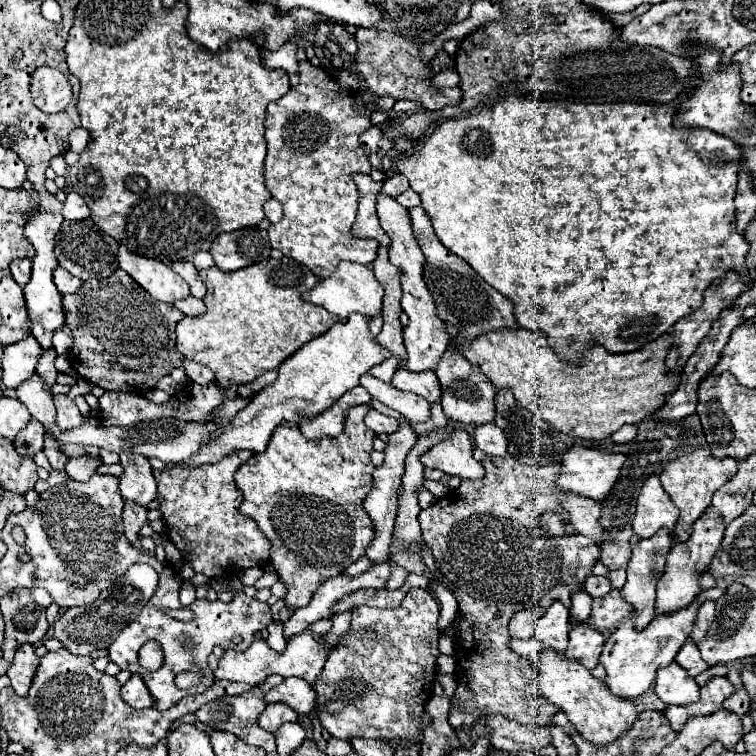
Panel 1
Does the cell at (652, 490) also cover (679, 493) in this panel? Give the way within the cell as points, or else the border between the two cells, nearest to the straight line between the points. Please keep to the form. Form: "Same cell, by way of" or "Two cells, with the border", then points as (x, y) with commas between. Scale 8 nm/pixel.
Two cells, with the border (660, 475), (660, 481), (665, 492), (667, 492), (673, 504), (680, 510), (679, 521), (677, 522), (673, 537)

